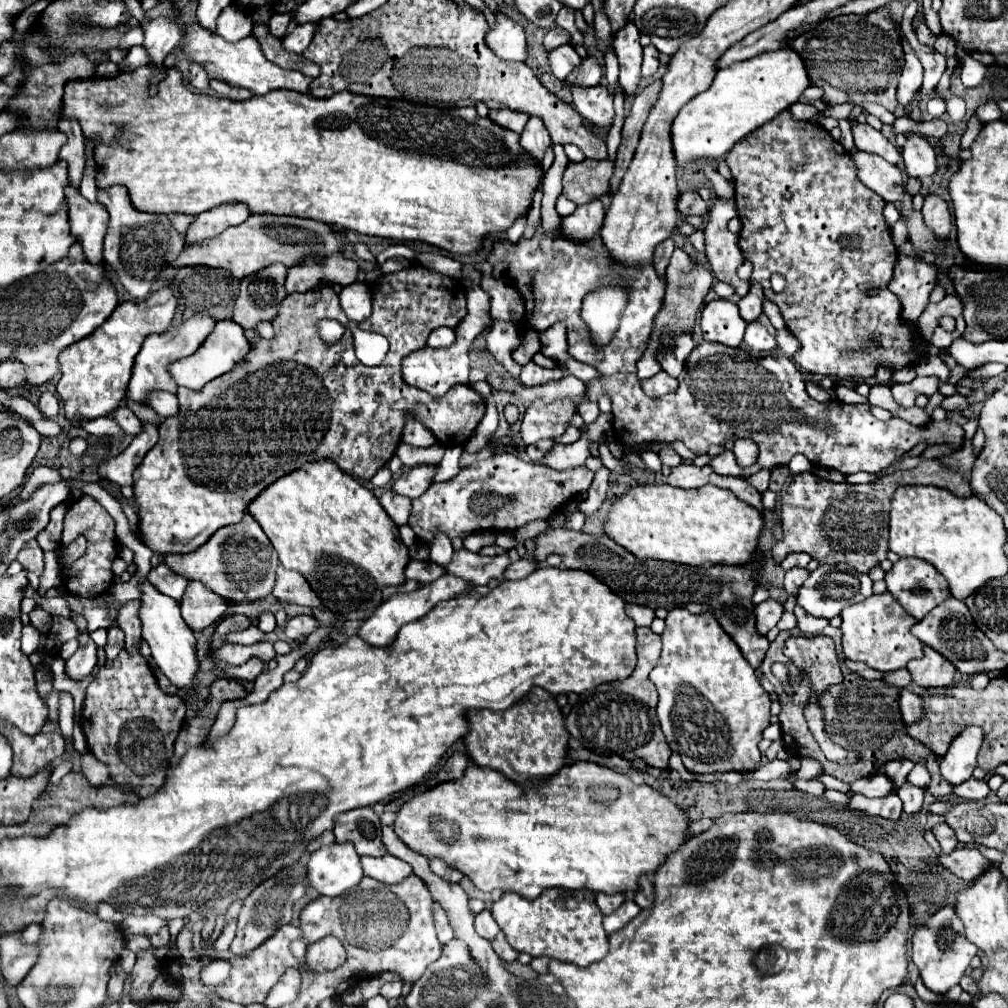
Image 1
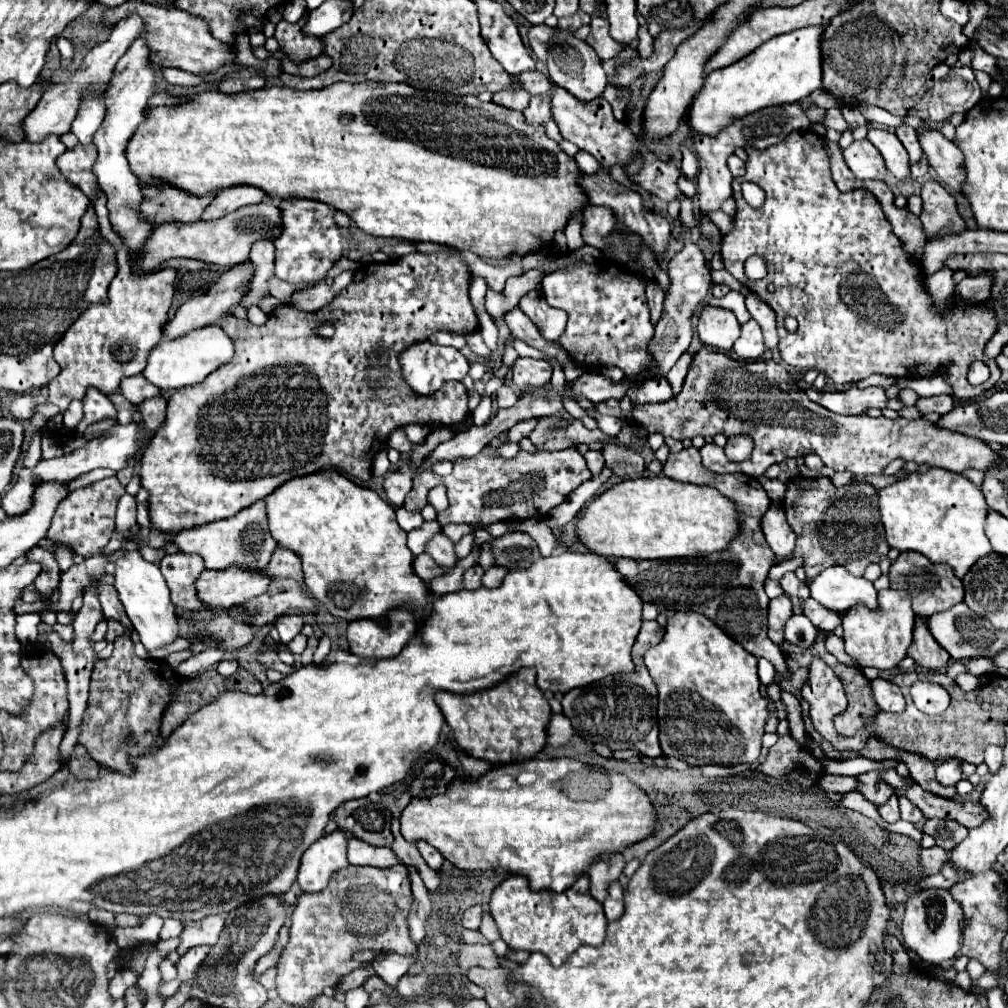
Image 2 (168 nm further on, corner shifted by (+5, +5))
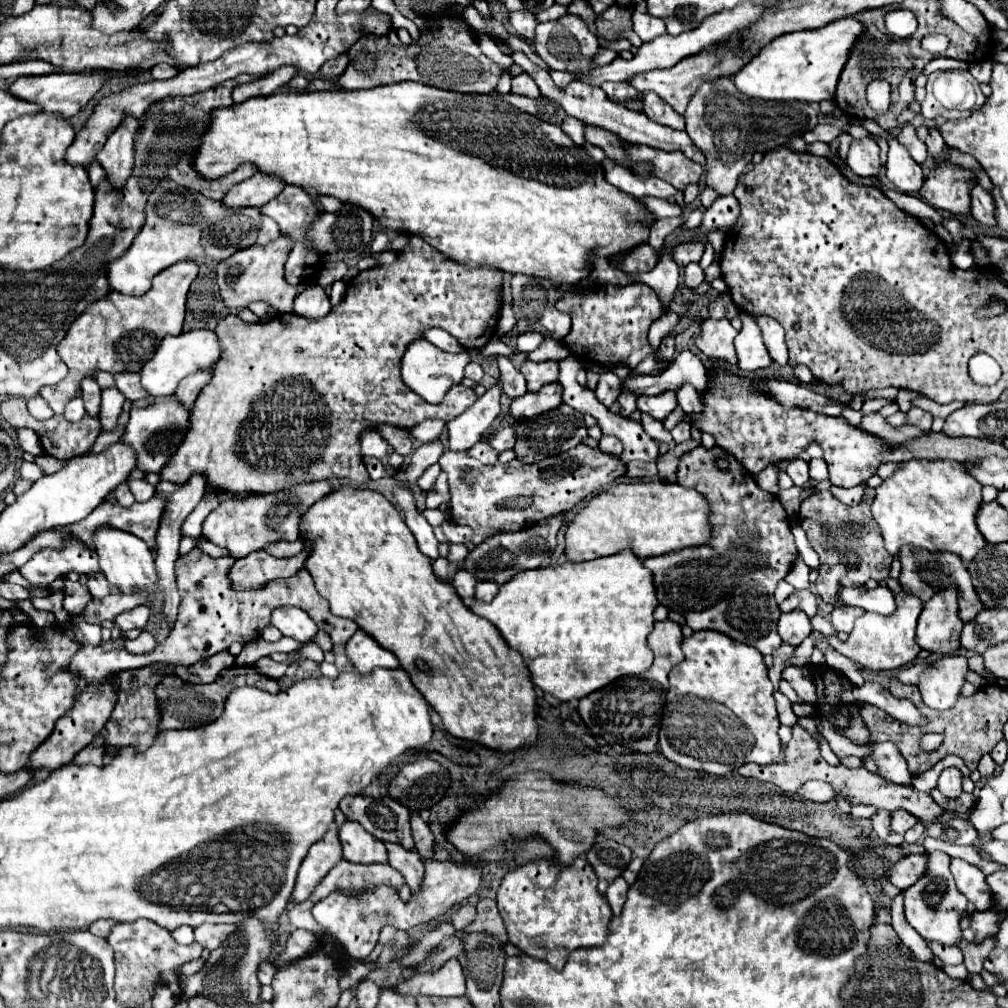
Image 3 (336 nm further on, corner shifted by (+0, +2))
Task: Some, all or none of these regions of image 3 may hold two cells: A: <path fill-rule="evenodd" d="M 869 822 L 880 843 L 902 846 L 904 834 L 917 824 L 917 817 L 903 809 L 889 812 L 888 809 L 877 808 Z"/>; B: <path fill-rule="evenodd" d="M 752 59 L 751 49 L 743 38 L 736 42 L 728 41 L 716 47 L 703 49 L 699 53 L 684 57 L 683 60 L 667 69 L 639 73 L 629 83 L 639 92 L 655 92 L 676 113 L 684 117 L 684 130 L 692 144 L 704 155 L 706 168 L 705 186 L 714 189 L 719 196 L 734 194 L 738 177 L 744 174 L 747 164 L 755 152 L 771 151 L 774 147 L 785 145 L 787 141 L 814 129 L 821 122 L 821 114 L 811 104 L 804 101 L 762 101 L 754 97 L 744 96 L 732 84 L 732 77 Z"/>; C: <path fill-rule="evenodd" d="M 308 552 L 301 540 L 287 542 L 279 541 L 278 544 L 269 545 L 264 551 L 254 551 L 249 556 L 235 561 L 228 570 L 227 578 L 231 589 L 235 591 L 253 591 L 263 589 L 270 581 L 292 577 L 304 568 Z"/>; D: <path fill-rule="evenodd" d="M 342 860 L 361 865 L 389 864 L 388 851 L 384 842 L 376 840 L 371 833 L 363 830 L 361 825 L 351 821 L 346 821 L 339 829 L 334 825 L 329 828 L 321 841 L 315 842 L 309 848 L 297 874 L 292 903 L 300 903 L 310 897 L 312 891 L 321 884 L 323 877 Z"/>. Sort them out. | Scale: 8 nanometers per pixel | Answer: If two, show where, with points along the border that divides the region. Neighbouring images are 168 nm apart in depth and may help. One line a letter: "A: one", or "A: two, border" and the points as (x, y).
A: two, border (892, 812), (890, 826), (896, 832), (903, 835)
B: two, border (731, 78), (726, 77), (704, 81), (689, 98), (682, 115)
C: two, border (264, 549), (279, 559), (288, 559), (299, 555), (304, 549)
D: two, border (338, 829), (338, 839), (344, 859)

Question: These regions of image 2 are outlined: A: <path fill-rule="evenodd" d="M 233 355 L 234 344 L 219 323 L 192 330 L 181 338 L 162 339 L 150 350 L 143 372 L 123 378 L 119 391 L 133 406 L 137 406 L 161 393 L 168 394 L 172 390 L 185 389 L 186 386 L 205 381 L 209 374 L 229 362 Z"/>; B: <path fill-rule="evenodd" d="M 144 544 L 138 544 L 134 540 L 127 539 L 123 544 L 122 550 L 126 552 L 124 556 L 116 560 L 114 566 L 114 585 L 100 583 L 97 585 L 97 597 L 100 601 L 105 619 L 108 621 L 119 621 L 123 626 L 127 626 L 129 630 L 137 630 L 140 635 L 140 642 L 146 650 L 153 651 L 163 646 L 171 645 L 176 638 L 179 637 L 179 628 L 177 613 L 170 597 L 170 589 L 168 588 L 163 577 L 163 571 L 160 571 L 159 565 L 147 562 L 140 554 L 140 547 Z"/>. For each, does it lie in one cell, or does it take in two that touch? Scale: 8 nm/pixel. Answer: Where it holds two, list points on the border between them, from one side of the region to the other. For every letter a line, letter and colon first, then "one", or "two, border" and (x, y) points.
A: two, border (141, 372), (141, 375), (161, 392)
B: two, border (113, 585), (121, 601), (122, 608), (133, 628)

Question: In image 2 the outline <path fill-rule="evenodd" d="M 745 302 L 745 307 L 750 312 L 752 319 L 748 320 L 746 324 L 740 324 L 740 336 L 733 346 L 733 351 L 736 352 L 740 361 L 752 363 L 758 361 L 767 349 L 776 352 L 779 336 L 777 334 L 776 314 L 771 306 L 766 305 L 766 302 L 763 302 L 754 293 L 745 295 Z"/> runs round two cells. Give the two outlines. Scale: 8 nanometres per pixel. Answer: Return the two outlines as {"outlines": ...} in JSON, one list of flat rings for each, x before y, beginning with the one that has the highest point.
{"outlines":[[[754,293,745,295,745,307,750,312,753,320,758,322,762,330,764,346,767,349,776,352,779,336,777,334,776,314,771,306,766,305,761,298,758,298]],[[748,320,746,324,740,324,740,336,733,346,736,356,744,363,752,363,758,359,767,350,762,339,762,330,756,320]]]}

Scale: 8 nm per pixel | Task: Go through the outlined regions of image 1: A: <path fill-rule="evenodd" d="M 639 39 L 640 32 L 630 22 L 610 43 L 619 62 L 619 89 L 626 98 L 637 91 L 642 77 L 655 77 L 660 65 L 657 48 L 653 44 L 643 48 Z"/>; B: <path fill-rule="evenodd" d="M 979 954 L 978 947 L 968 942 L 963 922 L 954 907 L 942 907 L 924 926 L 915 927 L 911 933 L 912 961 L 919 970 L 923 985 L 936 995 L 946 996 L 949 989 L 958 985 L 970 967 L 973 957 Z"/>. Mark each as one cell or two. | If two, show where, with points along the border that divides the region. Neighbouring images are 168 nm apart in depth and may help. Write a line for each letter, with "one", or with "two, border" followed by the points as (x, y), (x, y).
A: two, border (644, 48), (641, 51), (642, 76)
B: one

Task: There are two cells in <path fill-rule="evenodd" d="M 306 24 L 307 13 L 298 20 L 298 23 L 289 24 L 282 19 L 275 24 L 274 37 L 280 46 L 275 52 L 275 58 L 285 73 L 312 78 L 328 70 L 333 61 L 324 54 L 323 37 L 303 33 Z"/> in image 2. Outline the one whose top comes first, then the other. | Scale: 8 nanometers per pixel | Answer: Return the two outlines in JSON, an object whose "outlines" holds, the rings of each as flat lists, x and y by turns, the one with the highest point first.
{"outlines":[[[307,13,298,20,298,23,289,24,282,19,275,24,274,37,280,46,277,51,288,56,294,63,307,62,311,58,324,54,323,37,303,33,303,27,306,24]],[[279,51,275,52,275,58,280,62,282,70,285,73,306,78,317,76,317,74,328,70,333,64,333,61,326,54,321,54,316,58,311,58,307,62,301,63,292,62,288,56]]]}

